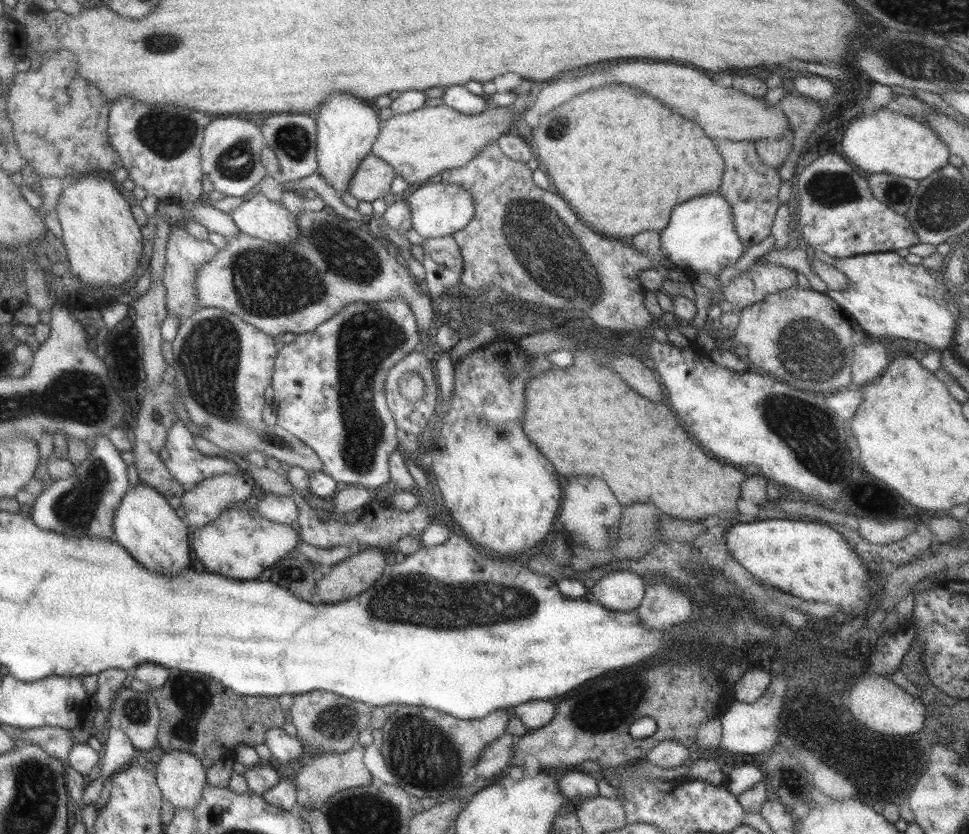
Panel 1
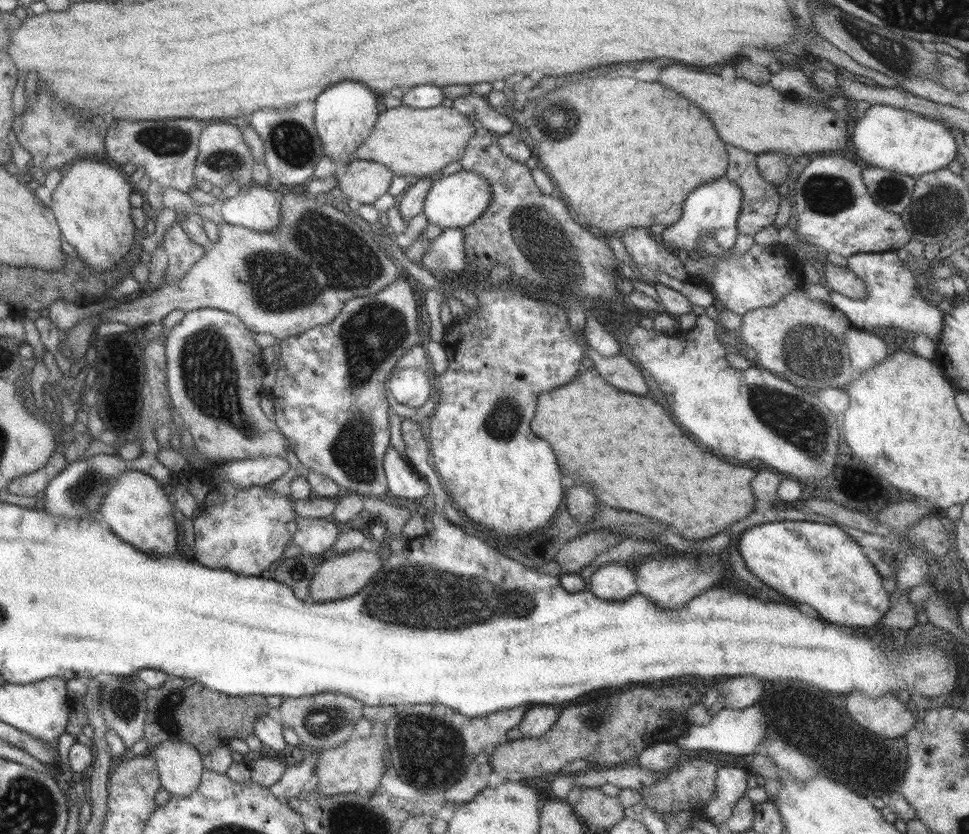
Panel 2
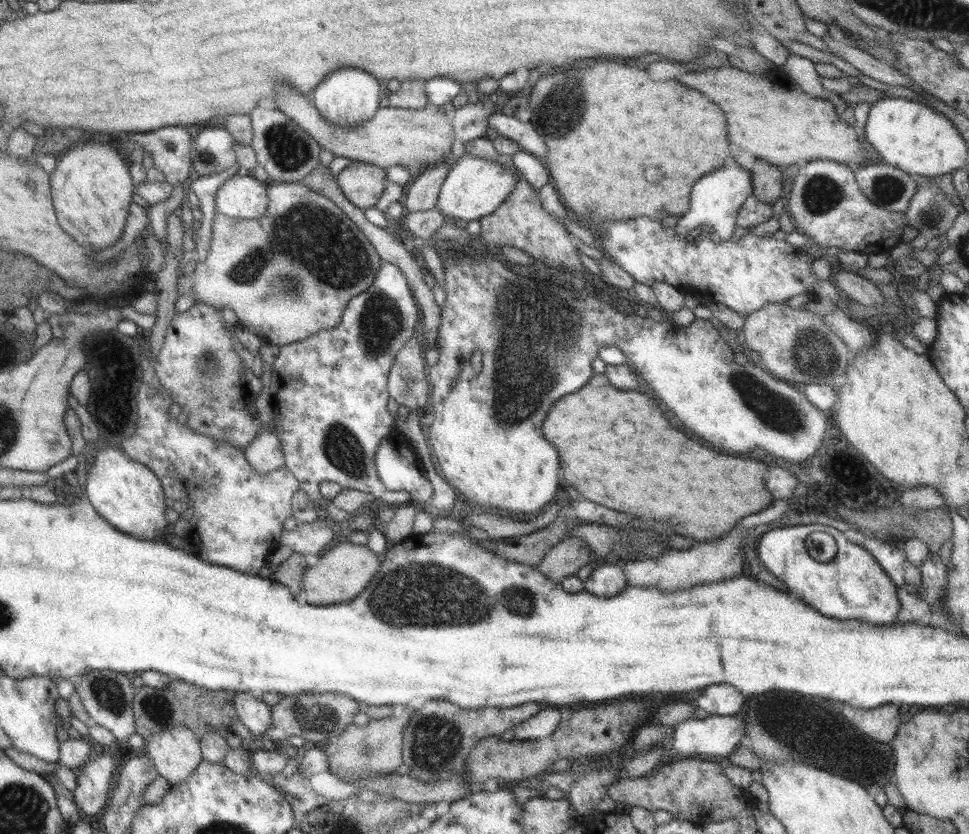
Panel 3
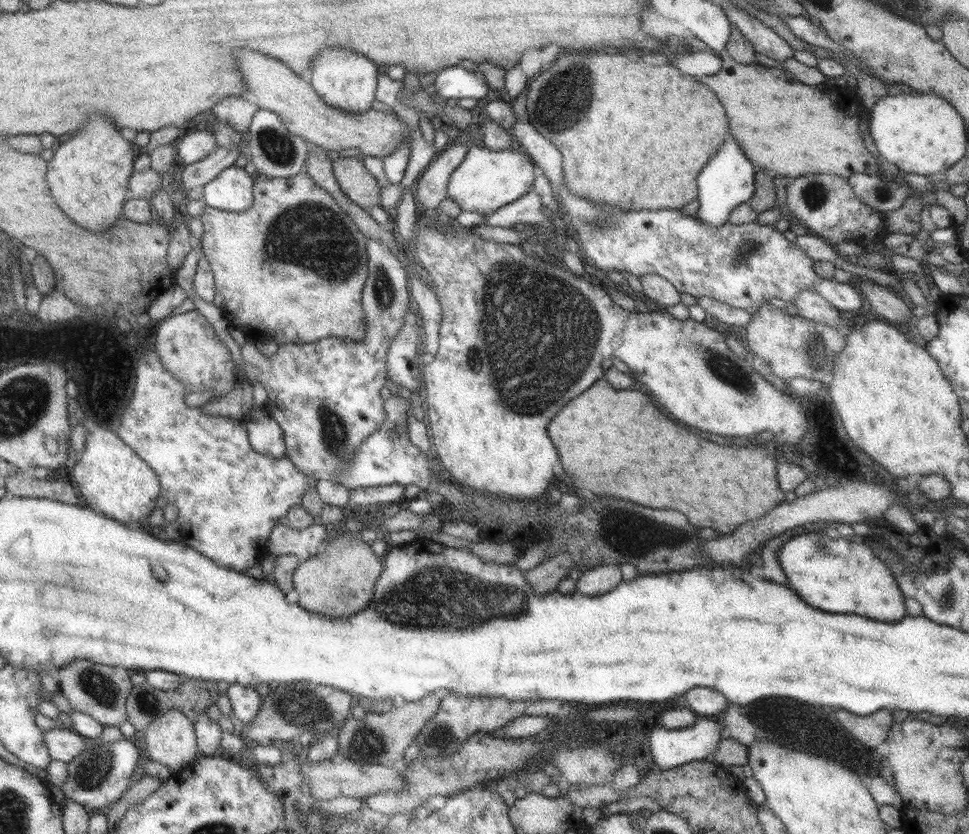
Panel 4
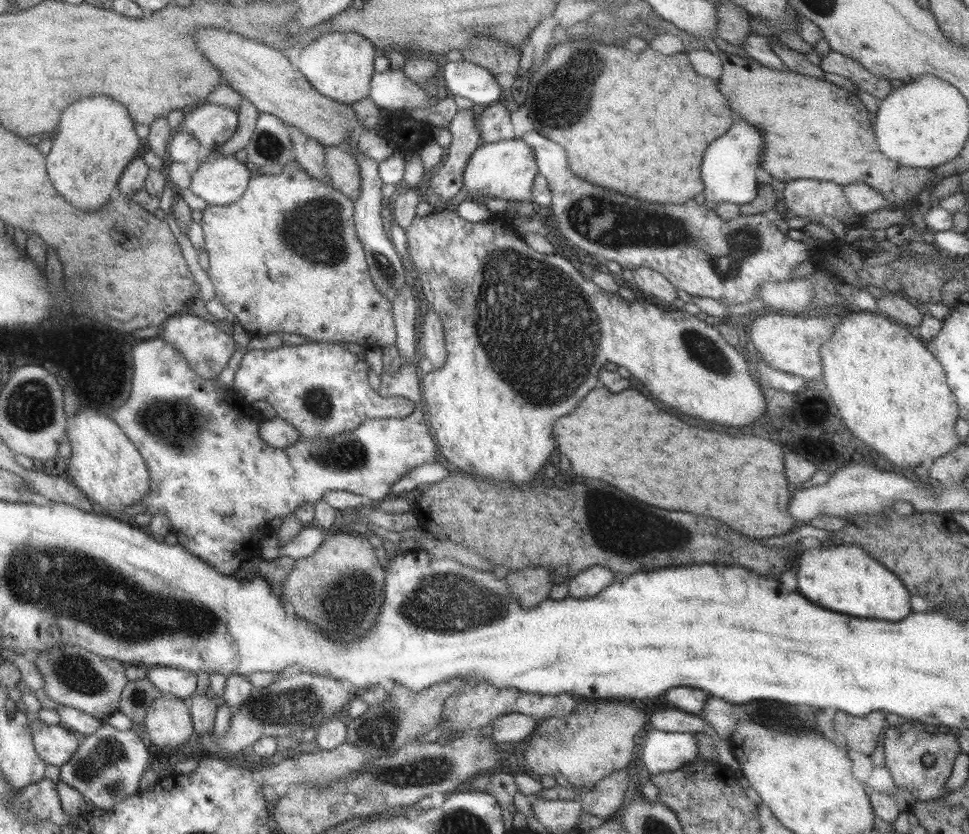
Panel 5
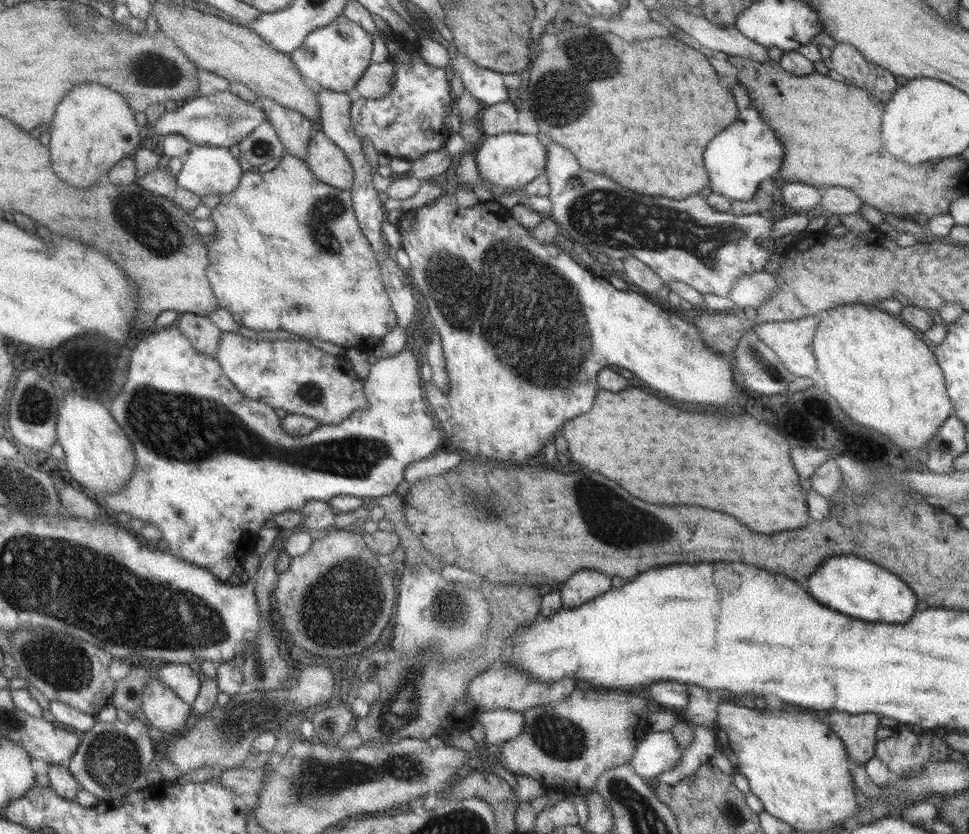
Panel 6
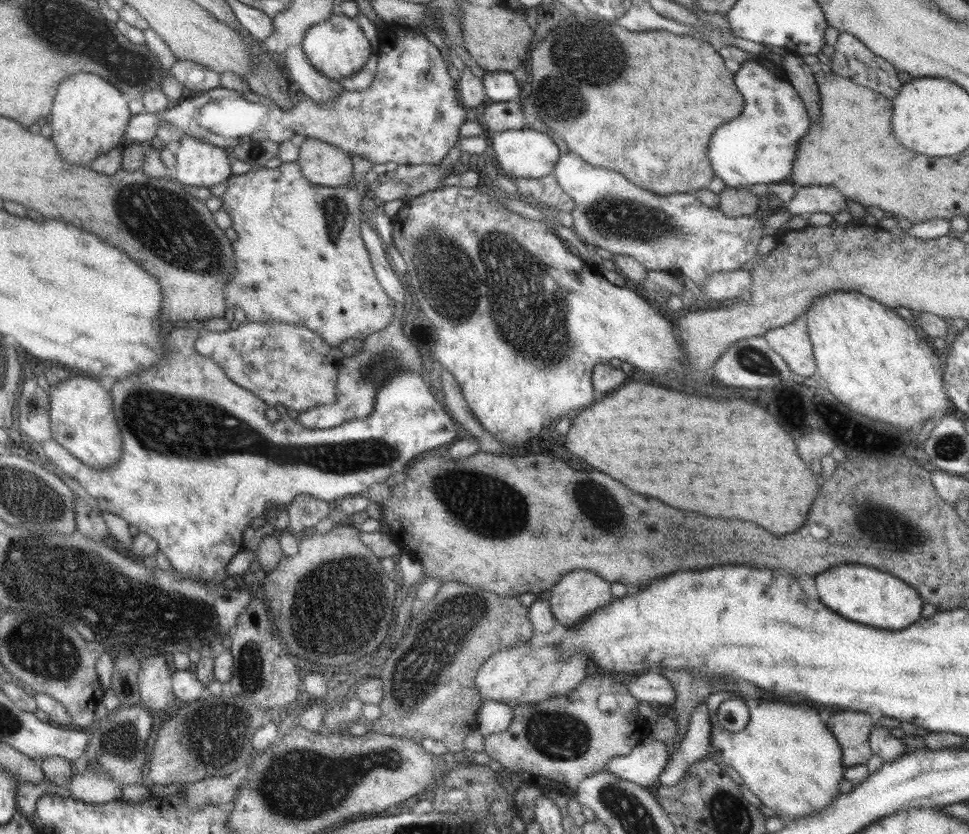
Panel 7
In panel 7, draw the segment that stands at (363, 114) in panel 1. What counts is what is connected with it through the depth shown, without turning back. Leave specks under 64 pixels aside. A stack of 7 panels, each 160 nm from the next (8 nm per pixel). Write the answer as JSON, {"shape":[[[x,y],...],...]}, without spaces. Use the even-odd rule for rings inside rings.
{"shape":[[[331,14],[329,19],[311,25],[303,36],[301,49],[317,73],[335,81],[341,81],[341,79],[358,72],[367,63],[368,56],[373,52],[371,45],[358,26],[357,20],[347,18],[342,14],[339,16]]]}

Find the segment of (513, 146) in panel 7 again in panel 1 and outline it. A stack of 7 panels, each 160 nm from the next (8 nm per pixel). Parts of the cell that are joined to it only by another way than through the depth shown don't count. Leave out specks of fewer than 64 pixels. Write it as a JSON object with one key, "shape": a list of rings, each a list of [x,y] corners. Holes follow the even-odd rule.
{"shape":[[[425,182],[409,194],[406,205],[410,212],[412,229],[425,238],[439,238],[452,235],[456,230],[463,228],[472,217],[471,197],[466,190],[456,184],[441,182]]]}

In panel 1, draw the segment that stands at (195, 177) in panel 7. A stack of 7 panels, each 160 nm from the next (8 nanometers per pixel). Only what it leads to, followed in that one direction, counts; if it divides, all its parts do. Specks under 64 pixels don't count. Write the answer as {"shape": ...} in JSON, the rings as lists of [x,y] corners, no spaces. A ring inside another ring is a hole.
{"shape":[[[256,190],[229,215],[239,232],[271,244],[289,244],[300,235],[296,216],[281,202],[271,202]]]}

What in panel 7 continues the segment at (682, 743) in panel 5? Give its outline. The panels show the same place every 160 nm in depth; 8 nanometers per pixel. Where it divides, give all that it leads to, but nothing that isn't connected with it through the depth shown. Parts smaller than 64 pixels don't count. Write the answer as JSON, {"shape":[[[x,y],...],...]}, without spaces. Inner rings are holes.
{"shape":[[[645,736],[625,756],[614,756],[605,770],[620,779],[649,787],[658,782],[658,776],[668,762],[667,747],[651,736]]]}

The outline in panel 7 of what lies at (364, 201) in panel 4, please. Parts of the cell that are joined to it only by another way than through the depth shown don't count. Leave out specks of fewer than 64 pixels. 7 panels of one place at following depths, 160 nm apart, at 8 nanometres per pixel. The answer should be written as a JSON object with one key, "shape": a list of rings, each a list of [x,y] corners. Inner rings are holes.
{"shape":[[[306,138],[298,148],[298,159],[296,163],[299,165],[303,176],[311,183],[321,186],[335,187],[343,186],[351,183],[352,158],[349,154],[337,150],[336,146],[321,142],[317,138]]]}

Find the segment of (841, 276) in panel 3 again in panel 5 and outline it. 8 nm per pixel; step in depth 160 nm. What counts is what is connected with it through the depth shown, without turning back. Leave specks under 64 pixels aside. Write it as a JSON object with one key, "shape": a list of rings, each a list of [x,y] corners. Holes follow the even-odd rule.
{"shape":[[[885,294],[876,298],[877,313],[895,323],[917,326],[925,312],[922,308],[909,300],[903,299],[900,294]]]}

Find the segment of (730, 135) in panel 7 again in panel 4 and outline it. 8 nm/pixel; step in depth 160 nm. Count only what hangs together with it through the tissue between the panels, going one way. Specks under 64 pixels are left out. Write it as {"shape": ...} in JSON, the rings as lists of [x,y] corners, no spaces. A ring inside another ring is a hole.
{"shape":[[[725,142],[715,156],[703,166],[701,174],[697,176],[697,202],[698,209],[694,216],[703,224],[713,228],[719,228],[728,221],[730,212],[741,203],[747,203],[754,194],[754,164],[749,162],[739,145],[735,142]]]}

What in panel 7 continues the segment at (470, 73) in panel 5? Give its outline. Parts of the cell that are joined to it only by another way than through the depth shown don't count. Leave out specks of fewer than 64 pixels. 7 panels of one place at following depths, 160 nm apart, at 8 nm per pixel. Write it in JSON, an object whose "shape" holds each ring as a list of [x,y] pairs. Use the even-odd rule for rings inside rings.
{"shape":[[[493,71],[483,74],[480,79],[487,102],[507,102],[519,100],[519,86],[514,76],[506,71]]]}

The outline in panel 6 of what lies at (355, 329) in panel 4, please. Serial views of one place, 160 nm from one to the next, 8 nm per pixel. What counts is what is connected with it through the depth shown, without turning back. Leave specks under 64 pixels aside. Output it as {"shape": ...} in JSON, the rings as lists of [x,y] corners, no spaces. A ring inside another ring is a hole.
{"shape":[[[285,154],[274,168],[269,171],[259,172],[251,169],[242,173],[239,184],[233,192],[220,195],[219,204],[210,209],[209,218],[214,226],[214,240],[206,245],[208,265],[205,269],[205,276],[209,282],[212,293],[216,298],[216,306],[224,308],[232,315],[238,314],[240,325],[251,328],[254,331],[262,330],[285,330],[300,337],[313,337],[340,345],[344,348],[359,348],[363,340],[381,340],[396,327],[396,314],[393,312],[390,300],[381,282],[380,268],[373,256],[373,251],[366,242],[365,237],[358,229],[357,221],[352,209],[352,200],[349,190],[339,190],[325,184],[309,170],[304,161],[296,156]]]}

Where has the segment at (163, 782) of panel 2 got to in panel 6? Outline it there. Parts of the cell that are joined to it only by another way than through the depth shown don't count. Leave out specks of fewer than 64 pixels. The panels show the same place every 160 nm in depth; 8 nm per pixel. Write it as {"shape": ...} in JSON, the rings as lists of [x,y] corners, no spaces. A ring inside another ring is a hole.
{"shape":[[[154,675],[142,696],[142,711],[146,724],[167,734],[181,732],[190,722],[190,705],[183,702]]]}

